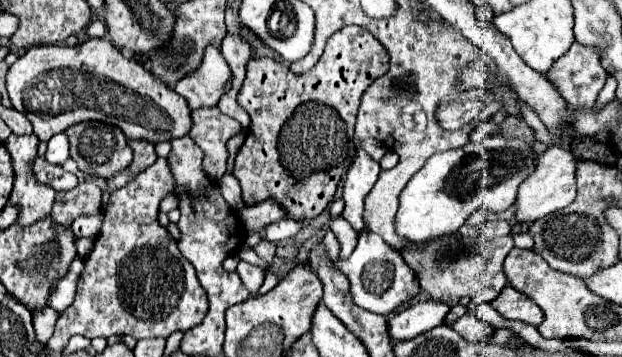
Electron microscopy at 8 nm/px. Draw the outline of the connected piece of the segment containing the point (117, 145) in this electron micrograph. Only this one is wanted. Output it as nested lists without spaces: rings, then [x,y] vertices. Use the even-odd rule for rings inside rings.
[[[81,122],[69,126],[65,134],[69,138],[69,154],[77,162],[79,170],[95,178],[111,178],[113,174],[125,170],[133,158],[133,150],[127,146],[127,138],[117,126],[105,122]]]

